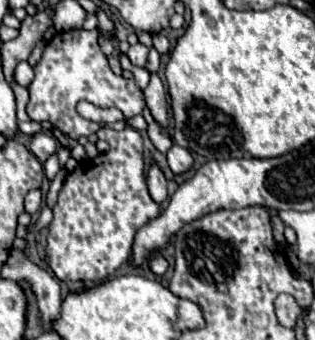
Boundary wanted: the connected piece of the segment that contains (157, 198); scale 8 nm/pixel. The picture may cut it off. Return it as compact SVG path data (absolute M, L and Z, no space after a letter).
M153 163L151 169L149 169L147 187L149 187L151 199L153 199L157 205L161 205L161 203L167 199L167 179L165 179L165 175L161 173L161 169L159 169L157 163Z

